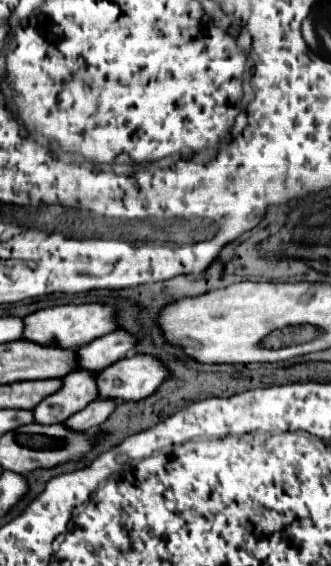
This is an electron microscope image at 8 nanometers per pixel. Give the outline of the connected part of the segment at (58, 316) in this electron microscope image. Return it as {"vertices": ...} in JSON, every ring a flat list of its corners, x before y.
{"vertices":[[90,303,90,305,60,305,36,311,24,321,24,339,38,343,38,345,56,345,60,349,80,349,84,343,90,343,92,339,112,333,116,329,114,323,114,309,110,305]]}

